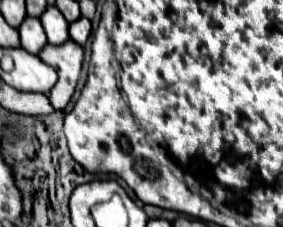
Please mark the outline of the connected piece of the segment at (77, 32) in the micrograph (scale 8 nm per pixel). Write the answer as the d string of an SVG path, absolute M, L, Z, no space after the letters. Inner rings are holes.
M81 16L79 20L75 20L75 22L69 24L69 36L77 44L85 44L85 40L89 38L89 34L91 34L91 22L87 18Z

